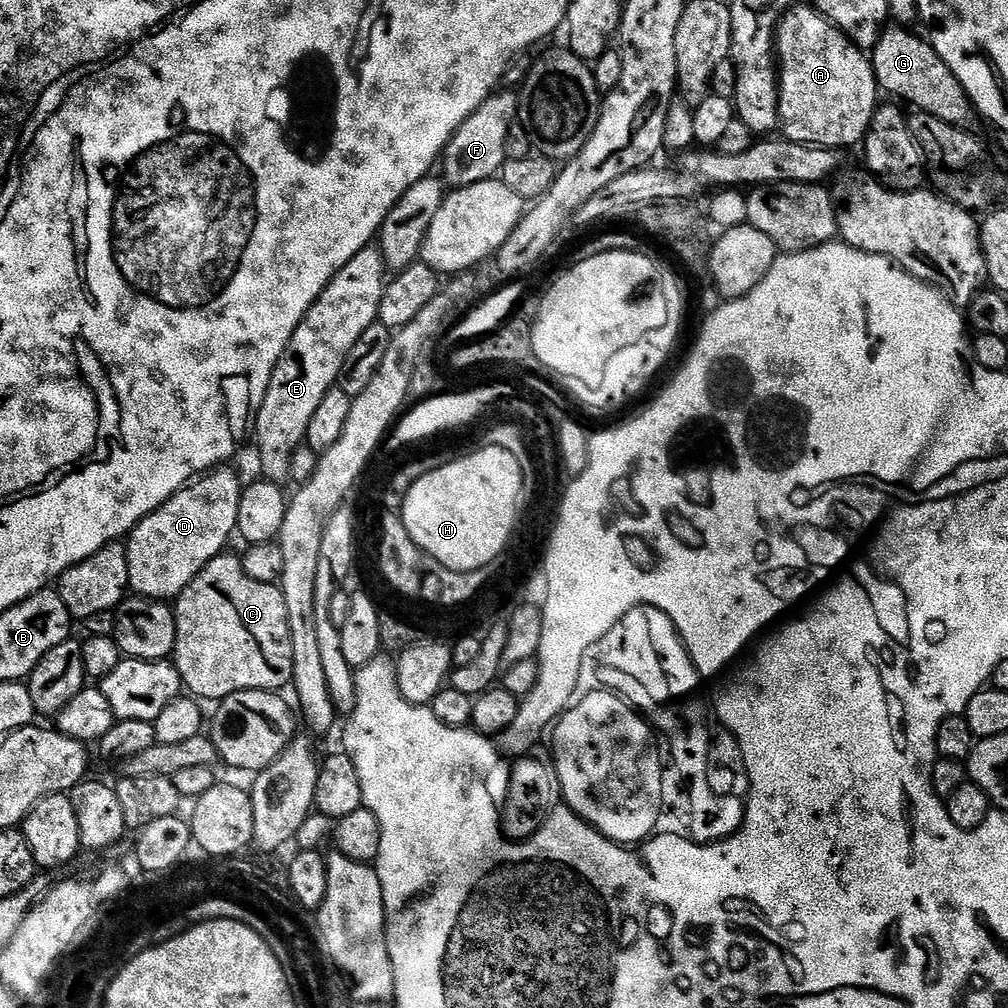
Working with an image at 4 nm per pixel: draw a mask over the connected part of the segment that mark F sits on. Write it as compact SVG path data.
M497 91L489 96L486 102L482 102L476 113L453 134L451 142L442 153L445 176L443 179L449 185L452 183L453 189L493 179L501 171L506 161L504 143L507 142L508 131L512 128L512 111L515 108L518 108L518 96L515 91Z

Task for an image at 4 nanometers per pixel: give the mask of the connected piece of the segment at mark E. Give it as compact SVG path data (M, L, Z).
M369 246L364 248L349 262L344 269L336 274L334 279L328 283L326 290L322 290L322 294L316 299L310 306L310 310L302 318L302 322L294 330L294 334L290 338L290 342L286 346L286 350L282 354L282 358L278 362L278 366L272 372L272 377L268 383L268 389L266 390L265 401L262 402L260 411L255 415L254 419L254 434L256 430L256 452L260 455L260 464L264 467L263 474L269 481L273 482L283 482L288 476L288 471L292 468L292 455L296 452L296 447L303 445L305 443L306 437L308 435L308 427L310 426L310 420L314 418L314 412L322 406L322 400L326 398L326 394L331 388L337 387L338 381L336 380L340 376L340 371L344 368L344 363L348 360L348 355L356 348L356 343L367 334L372 328L372 323L375 325L379 317L380 303L382 302L384 295L386 293L386 282L384 286L384 272L386 273L386 265L383 256L380 254L379 247Z

